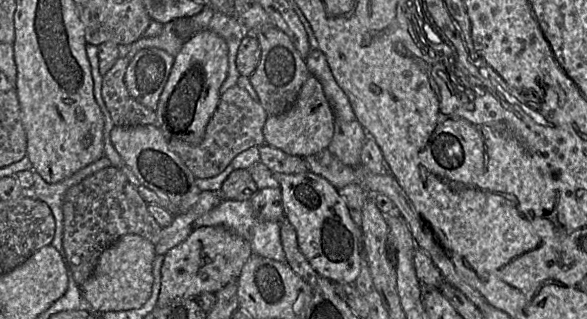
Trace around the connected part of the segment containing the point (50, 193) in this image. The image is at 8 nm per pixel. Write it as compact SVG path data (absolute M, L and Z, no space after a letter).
M104 155L99 160L83 167L72 176L54 184L45 182L39 174L34 173L33 185L30 188L23 189L21 196L41 200L50 207L56 223L55 235L51 246L60 252L63 259L65 257L62 243L64 222L63 202L66 192L83 179L111 165L110 159Z

